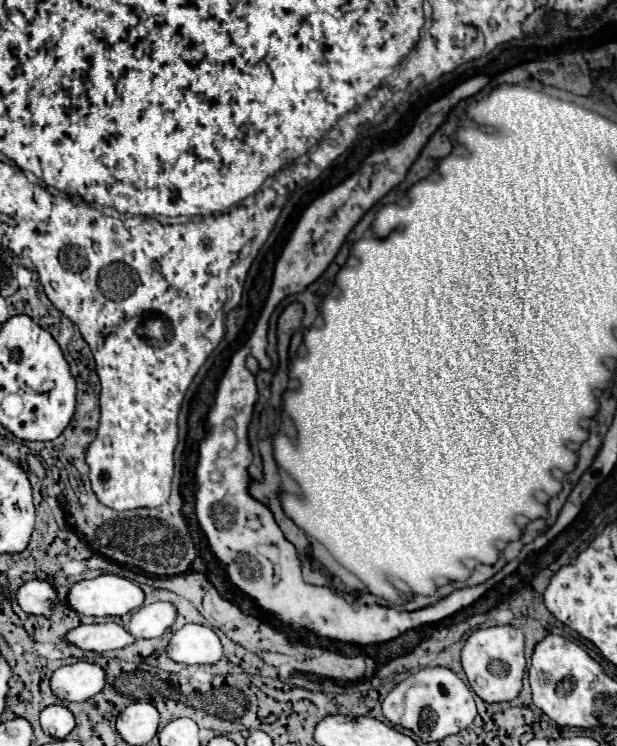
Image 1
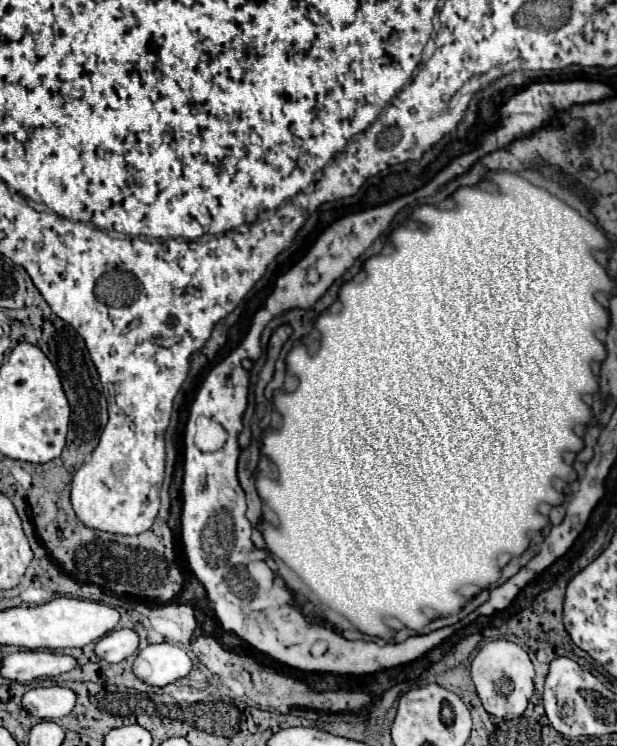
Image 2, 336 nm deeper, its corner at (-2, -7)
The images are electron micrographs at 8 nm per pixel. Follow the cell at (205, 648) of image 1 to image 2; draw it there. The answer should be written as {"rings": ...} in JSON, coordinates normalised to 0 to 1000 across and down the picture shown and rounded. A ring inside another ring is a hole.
{"rings":[[[279,862],[240,865],[220,878],[214,889],[214,899],[227,913],[256,921],[301,908],[308,897],[311,886],[305,875]]]}

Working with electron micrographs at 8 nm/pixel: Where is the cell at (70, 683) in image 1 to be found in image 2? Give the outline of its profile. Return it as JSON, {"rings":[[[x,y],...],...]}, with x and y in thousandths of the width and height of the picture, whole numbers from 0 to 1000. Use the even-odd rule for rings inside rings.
{"rings":[[[55,921],[36,932],[32,945],[55,961],[84,966],[104,961],[104,953],[117,953],[123,945],[123,929],[107,921]]]}

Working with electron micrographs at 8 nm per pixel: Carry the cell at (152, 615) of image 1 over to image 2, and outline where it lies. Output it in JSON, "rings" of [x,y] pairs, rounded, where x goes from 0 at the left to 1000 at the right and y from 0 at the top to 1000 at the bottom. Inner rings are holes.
{"rings":[[[194,843],[169,851],[152,865],[152,878],[172,889],[194,889],[224,873],[224,851],[214,843]]]}

